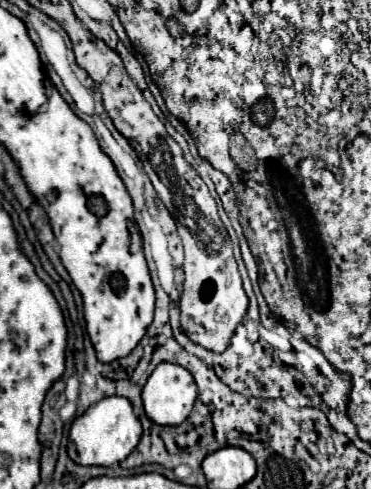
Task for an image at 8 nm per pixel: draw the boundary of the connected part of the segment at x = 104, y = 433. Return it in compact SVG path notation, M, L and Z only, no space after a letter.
M103 397L101 401L93 403L85 413L75 417L71 431L69 431L69 457L79 465L115 465L121 463L139 443L141 439L141 425L133 413L131 401L125 397Z

